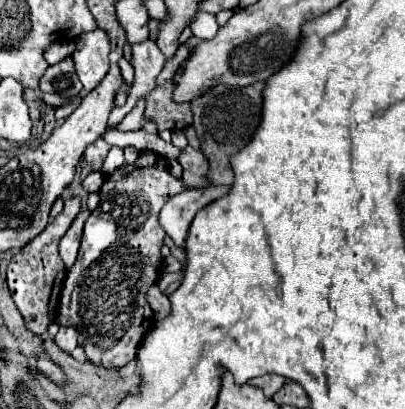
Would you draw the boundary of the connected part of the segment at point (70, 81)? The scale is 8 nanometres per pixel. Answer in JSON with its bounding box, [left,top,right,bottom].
[39,58,83,98]

